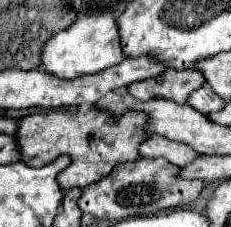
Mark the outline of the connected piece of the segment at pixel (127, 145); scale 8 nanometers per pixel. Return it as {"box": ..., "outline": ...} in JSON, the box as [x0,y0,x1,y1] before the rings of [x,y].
{"box":[17,107,149,189],"outline":[[[89,107],[83,113],[49,111],[23,117],[19,121],[17,141],[21,145],[23,161],[33,167],[43,167],[63,153],[71,155],[73,163],[57,175],[57,181],[63,189],[87,187],[89,183],[109,175],[117,163],[141,157],[139,143],[149,137],[147,131],[143,131],[143,123],[147,123],[147,115],[143,115],[143,111],[127,111],[127,115],[119,119],[115,119],[115,115],[107,115],[107,111],[99,111],[99,107]]]}

